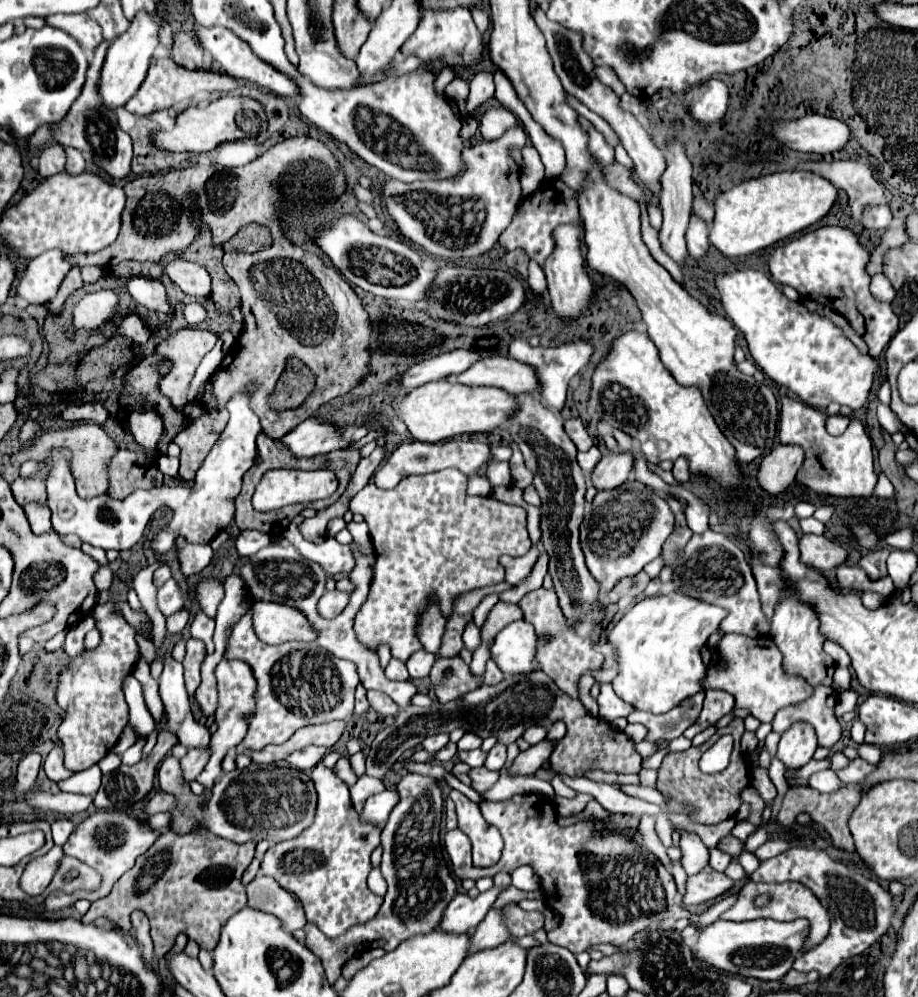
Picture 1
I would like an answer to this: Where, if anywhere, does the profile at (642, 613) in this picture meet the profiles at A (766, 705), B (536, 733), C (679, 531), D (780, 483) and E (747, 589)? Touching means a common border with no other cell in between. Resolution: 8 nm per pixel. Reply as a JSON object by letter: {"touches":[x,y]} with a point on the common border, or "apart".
{"A":{"touches":[704,678]},"B":"apart","C":"apart","D":"apart","E":{"touches":[706,603]}}

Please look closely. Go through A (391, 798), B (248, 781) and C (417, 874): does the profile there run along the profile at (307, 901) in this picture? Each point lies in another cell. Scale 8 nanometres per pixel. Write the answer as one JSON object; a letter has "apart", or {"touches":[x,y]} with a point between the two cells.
{"A":{"touches":[364,823]},"B":{"touches":[314,816]},"C":{"touches":[349,927]}}

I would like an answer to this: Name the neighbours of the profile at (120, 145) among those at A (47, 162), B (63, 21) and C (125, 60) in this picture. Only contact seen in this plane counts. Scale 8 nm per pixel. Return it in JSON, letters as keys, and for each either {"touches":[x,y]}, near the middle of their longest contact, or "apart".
{"A":{"touches":[59,143]},"B":{"touches":[96,48]},"C":{"touches":[97,83]}}

